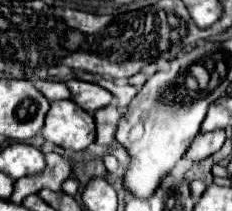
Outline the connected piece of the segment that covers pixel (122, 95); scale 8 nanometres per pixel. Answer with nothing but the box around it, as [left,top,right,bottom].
[97,78,137,110]

